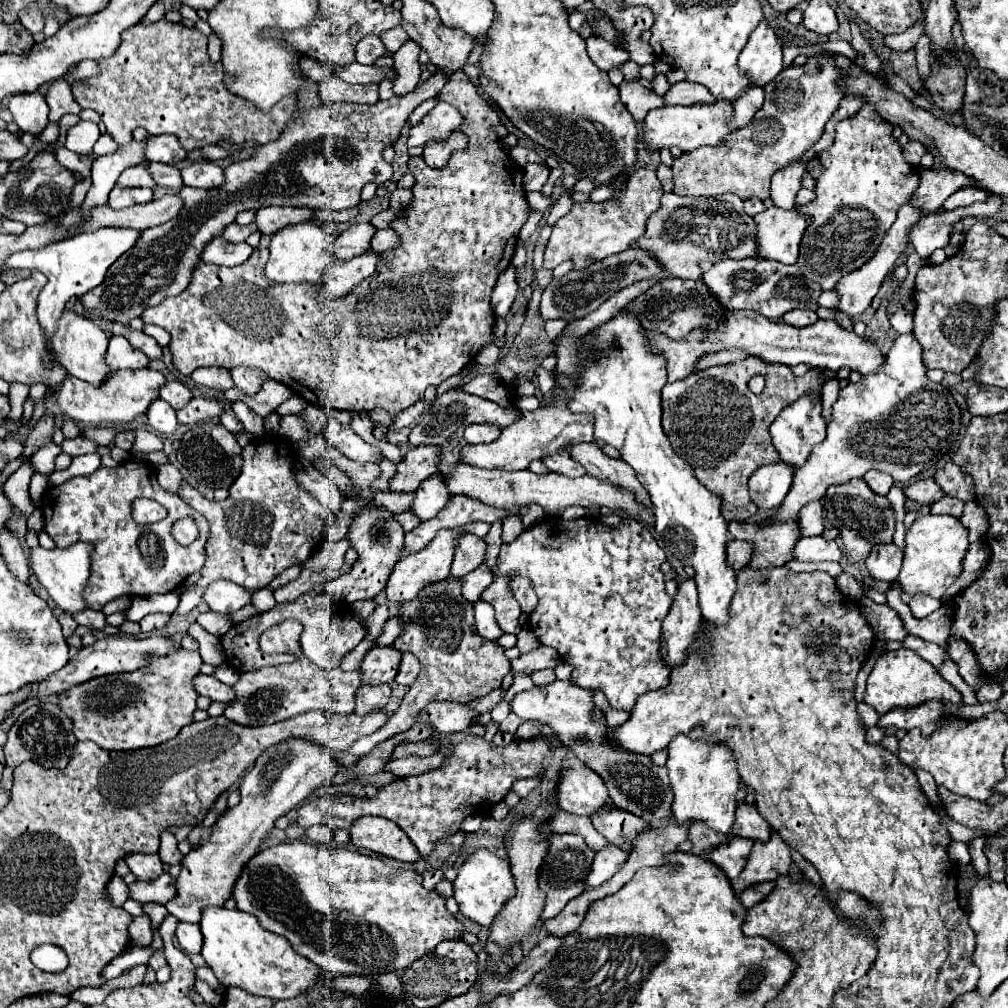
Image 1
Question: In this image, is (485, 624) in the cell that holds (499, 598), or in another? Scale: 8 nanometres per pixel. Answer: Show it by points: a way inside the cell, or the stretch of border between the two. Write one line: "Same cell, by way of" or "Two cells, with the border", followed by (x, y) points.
Two cells, with the border (481, 599), (483, 601), (489, 602), (492, 605), (492, 608), (494, 608), (495, 610), (496, 622), (505, 633)

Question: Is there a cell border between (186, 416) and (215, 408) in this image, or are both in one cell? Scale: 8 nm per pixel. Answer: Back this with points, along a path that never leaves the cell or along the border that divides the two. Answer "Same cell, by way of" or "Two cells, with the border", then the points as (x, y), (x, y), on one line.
Same cell, by way of (186, 420)

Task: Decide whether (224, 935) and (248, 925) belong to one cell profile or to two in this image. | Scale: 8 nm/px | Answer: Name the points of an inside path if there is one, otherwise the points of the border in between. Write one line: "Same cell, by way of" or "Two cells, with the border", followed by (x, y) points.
Same cell, by way of (241, 934)

